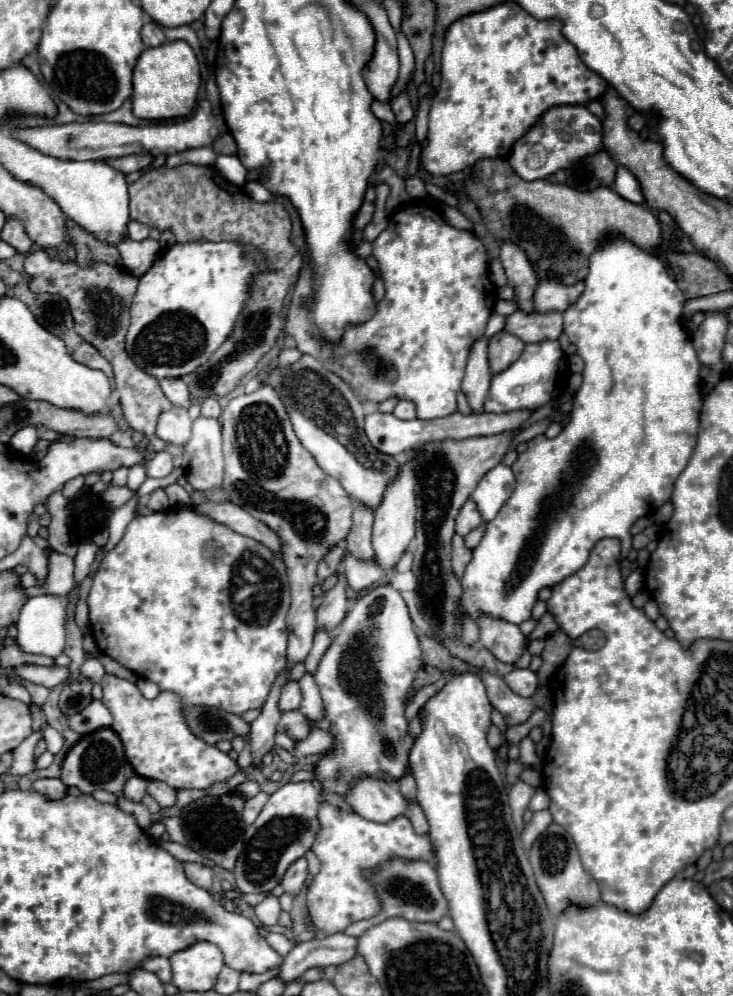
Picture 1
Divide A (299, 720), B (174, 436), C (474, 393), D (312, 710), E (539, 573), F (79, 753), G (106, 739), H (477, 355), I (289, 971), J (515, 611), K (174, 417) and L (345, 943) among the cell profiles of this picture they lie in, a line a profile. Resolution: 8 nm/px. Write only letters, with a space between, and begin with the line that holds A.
A
B K
C H
D
E J
F G
I L

